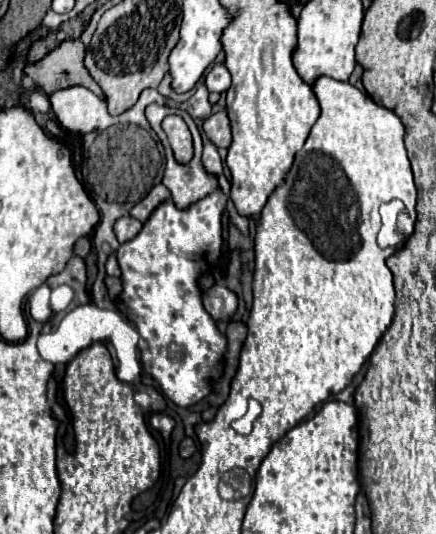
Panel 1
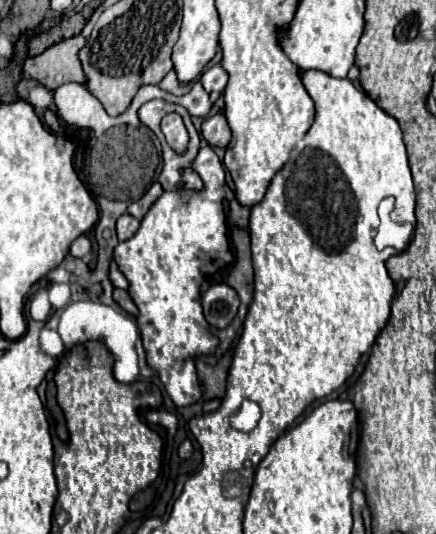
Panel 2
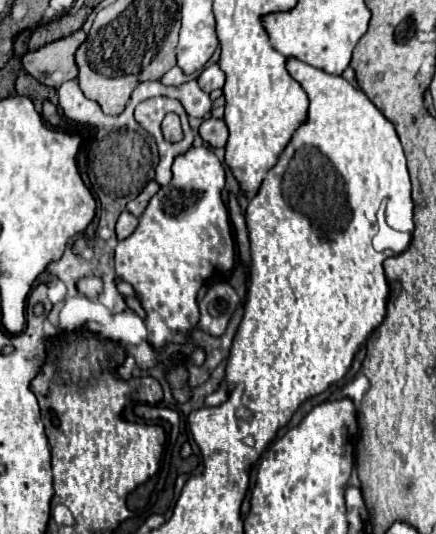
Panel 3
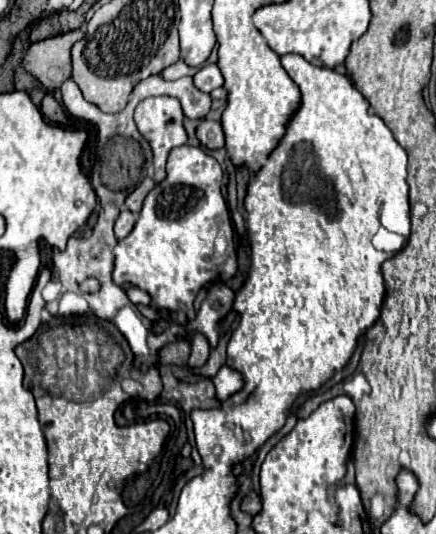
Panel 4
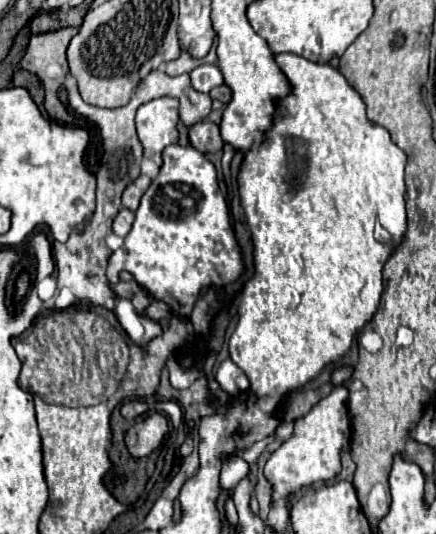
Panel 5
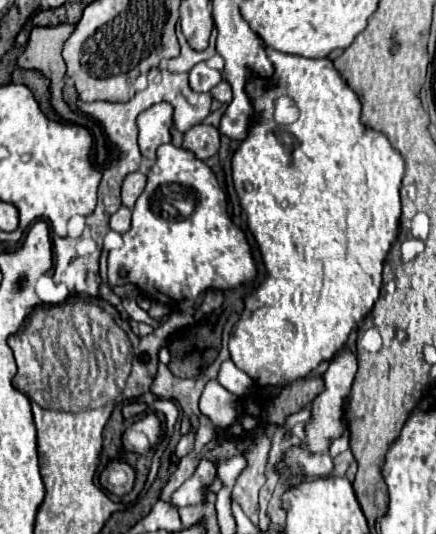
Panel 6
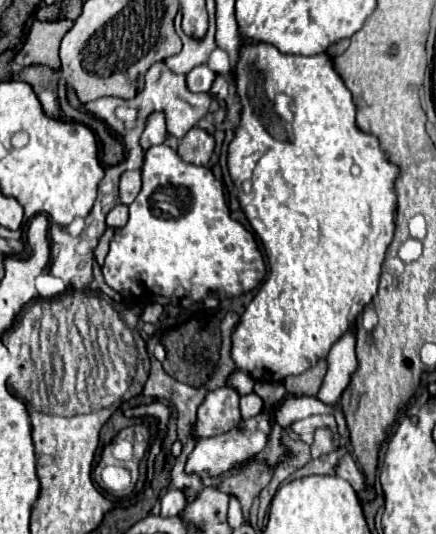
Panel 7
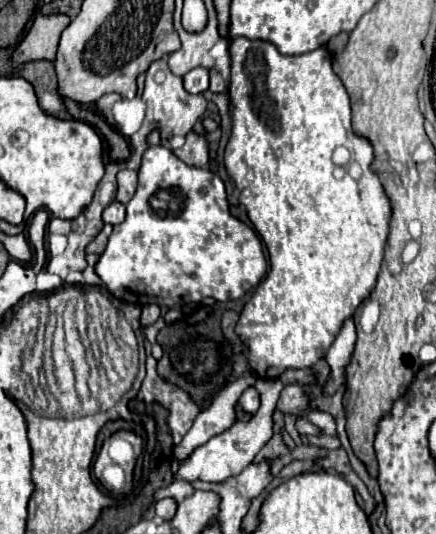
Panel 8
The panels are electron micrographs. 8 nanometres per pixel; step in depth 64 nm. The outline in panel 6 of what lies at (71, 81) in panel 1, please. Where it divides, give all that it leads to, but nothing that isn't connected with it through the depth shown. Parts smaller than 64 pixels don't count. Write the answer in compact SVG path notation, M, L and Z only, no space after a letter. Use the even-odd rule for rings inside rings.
M60 24L60 26L54 26L54 28L34 28L30 38L28 38L28 46L26 50L22 52L22 56L18 58L18 66L20 68L30 68L30 70L38 70L48 82L50 82L50 104L52 104L52 110L66 122L72 122L72 124L80 124L80 126L86 126L90 132L98 132L100 126L98 122L94 122L90 116L86 118L86 114L80 114L80 112L72 112L68 108L68 104L62 100L62 86L64 86L64 74L66 74L66 64L62 60L62 46L64 42L68 40L68 36L74 32L74 26L72 24Z

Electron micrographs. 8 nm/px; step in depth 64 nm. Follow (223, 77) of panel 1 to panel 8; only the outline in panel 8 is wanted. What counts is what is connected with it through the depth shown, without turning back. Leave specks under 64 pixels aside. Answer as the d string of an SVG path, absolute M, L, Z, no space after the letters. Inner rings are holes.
M194 68L184 76L184 88L190 94L202 94L208 90L208 80L210 80L208 68Z

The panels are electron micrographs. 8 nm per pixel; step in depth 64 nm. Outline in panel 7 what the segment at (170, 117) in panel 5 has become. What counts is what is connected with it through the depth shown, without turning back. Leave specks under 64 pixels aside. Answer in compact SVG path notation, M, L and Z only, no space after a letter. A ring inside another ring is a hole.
M152 112L146 120L146 128L140 136L140 146L148 150L154 144L162 144L166 140L166 118L164 112Z

